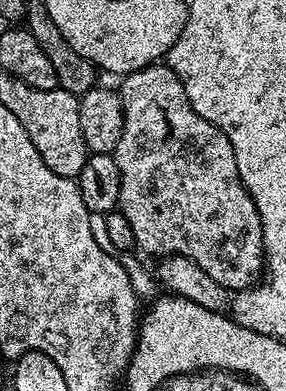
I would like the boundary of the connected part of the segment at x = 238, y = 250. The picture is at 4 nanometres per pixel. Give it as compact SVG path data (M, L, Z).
M156 62L147 68L126 73L122 80L123 129L121 130L121 142L117 142L113 155L117 162L117 170L121 170L121 198L119 199L118 211L122 212L125 218L129 218L129 226L133 226L136 249L140 253L152 252L155 258L162 258L168 254L185 255L198 266L201 266L201 269L205 270L210 278L230 290L252 287L265 272L263 223L257 214L257 206L253 202L253 198L247 193L241 182L237 170L237 158L233 154L233 146L229 142L229 138L225 138L225 134L217 126L213 126L213 122L201 118L201 114L197 114L193 110L193 106L185 94L185 86L181 86L181 78L177 78L175 71L168 68L166 63Z

